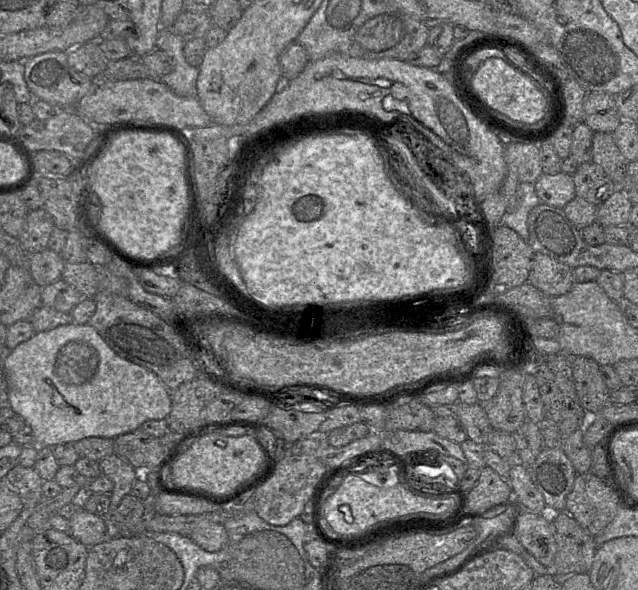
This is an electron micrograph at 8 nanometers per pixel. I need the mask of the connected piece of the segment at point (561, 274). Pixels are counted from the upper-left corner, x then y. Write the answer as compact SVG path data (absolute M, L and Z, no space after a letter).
M534 252L528 282L549 297L567 293L573 281L573 268L540 252Z

